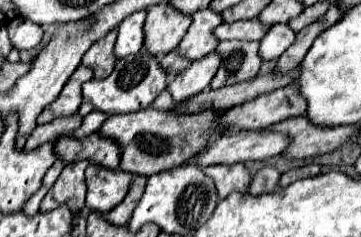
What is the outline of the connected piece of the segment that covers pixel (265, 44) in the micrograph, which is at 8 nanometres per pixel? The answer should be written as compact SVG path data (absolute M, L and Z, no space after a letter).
M274 25L260 41L260 59L262 61L276 61L292 43L296 33L288 25Z

